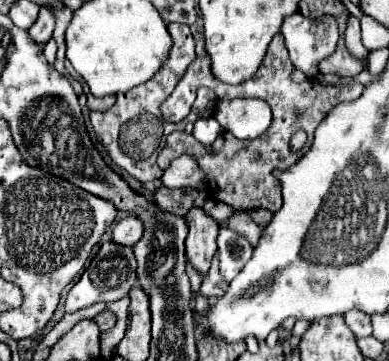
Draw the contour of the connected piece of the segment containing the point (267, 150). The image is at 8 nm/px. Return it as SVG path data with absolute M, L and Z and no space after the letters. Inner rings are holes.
M277 34L271 40L267 54L265 54L259 70L255 72L255 76L251 76L249 80L245 80L237 86L225 84L213 76L211 60L207 54L201 58L195 58L189 64L189 68L185 70L185 74L179 80L179 84L175 86L175 90L161 104L161 114L165 120L168 122L183 120L190 113L198 88L207 86L217 96L223 96L223 98L263 98L263 100L267 100L267 104L273 110L273 122L271 122L269 130L265 134L261 134L261 138L255 138L255 140L237 140L231 134L219 134L219 138L213 142L213 154L209 154L207 148L201 142L197 142L191 134L185 134L184 131L171 132L165 148L159 152L159 166L165 170L169 166L169 162L173 158L177 158L179 154L195 154L199 166L203 168L203 172L207 176L207 186L215 200L219 200L231 208L245 208L245 210L265 208L269 212L277 212L281 208L281 182L277 180L275 172L277 170L283 172L283 170L291 168L309 150L315 128L321 124L321 120L327 116L327 112L331 108L335 108L339 102L355 100L363 92L363 86L359 82L351 82L349 86L325 86L325 84L319 84L315 78L309 78L303 84L295 84L291 80L291 72L293 72L293 64L289 60L289 54L287 54L281 34ZM297 130L307 132L307 144L303 150L291 152L289 140Z

